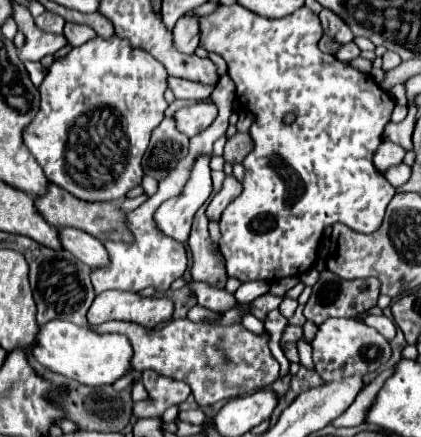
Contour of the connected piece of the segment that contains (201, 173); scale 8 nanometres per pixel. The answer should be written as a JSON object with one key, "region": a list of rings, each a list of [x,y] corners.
{"region":[[[200,154],[194,160],[192,166],[192,174],[182,190],[182,194],[166,200],[158,212],[154,214],[158,228],[178,240],[178,242],[186,242],[188,234],[190,234],[190,226],[192,226],[192,218],[196,214],[196,210],[210,198],[212,194],[212,178],[210,178],[210,156],[208,154]]]}

